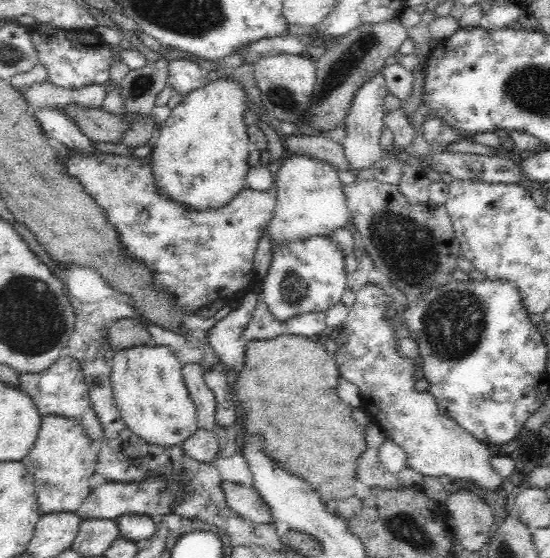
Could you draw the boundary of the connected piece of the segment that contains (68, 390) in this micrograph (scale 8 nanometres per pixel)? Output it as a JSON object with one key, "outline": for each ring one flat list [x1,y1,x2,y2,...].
{"outline":[[67,356,63,359,56,359,45,371,18,373,17,387,32,398,40,415,59,415,75,419,91,440,100,440,103,436,103,429,90,406,88,388,83,376,81,365,71,356]]}

